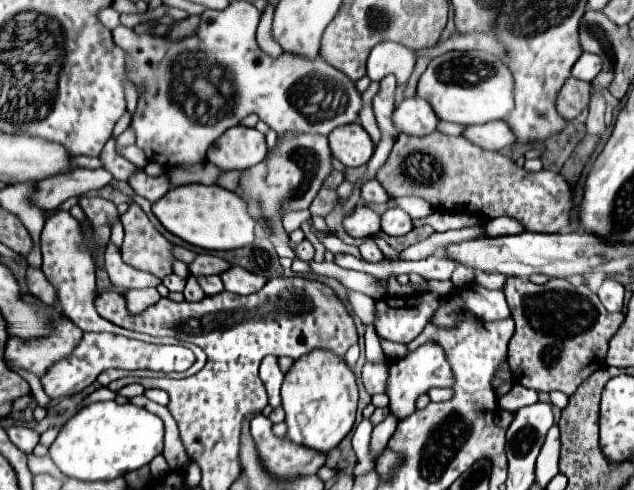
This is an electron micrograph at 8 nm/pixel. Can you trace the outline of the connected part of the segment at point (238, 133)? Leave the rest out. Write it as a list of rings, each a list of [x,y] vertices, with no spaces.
[[[237,125],[227,129],[207,151],[207,161],[223,171],[249,169],[267,155],[265,135],[257,129]]]

